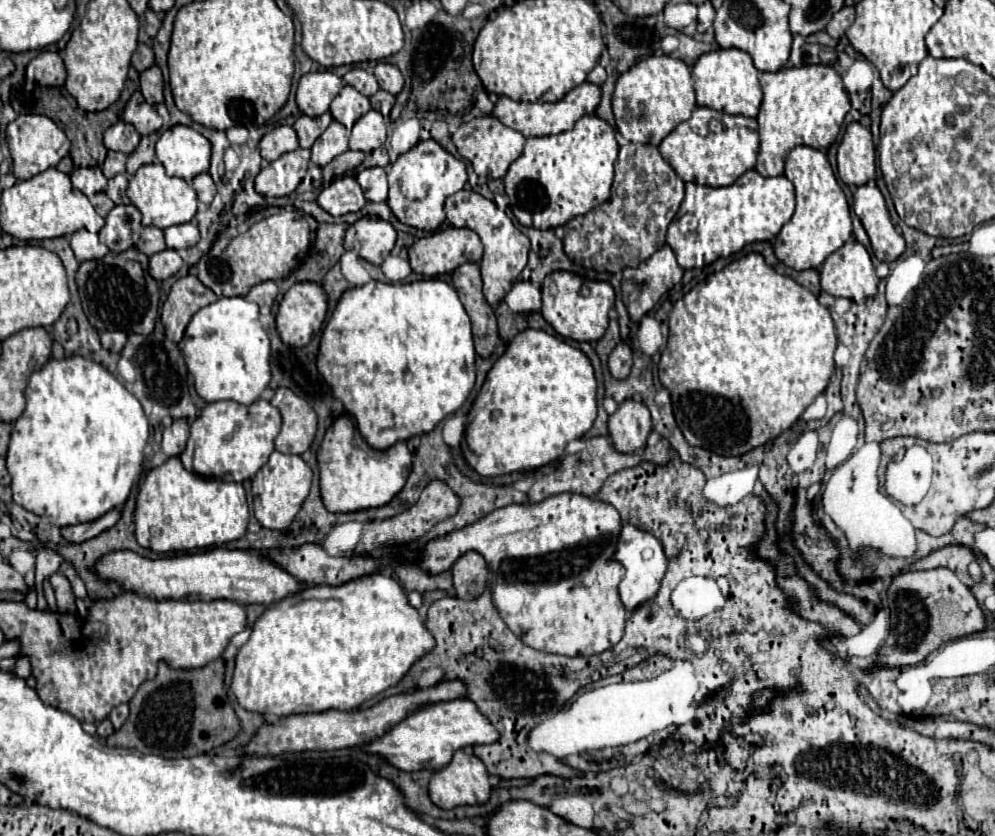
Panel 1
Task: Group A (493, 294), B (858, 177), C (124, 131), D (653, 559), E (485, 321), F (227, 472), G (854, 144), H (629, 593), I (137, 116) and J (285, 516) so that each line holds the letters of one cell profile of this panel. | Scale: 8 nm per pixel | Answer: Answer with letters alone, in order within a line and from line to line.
A
B G
C
D H
E
F
I
J

